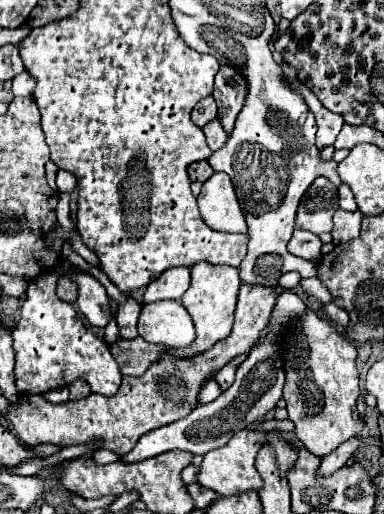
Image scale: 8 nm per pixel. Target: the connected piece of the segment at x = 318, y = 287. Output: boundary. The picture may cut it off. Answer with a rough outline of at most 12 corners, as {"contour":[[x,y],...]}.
{"contour":[[305,278],[301,286],[309,296],[333,302],[331,292],[321,280]]}

